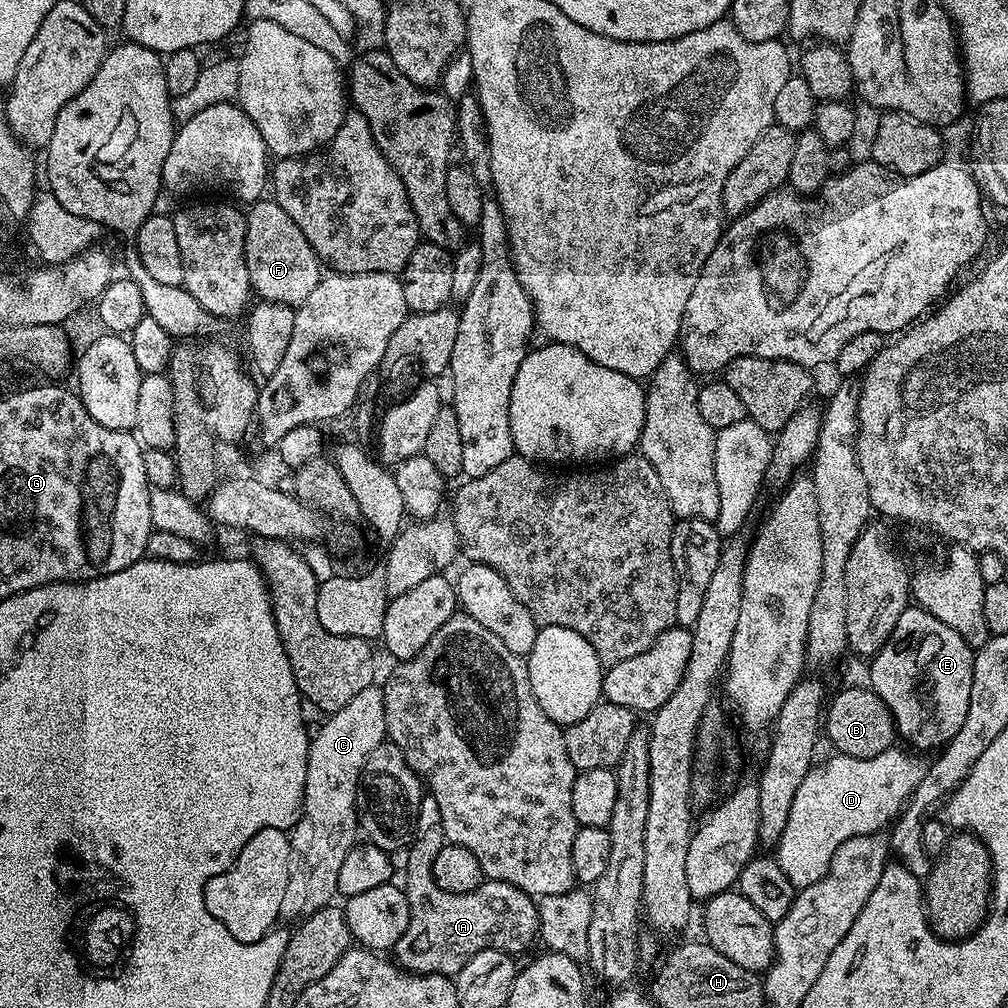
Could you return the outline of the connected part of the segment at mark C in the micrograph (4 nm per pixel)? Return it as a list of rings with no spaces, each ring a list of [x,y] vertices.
[[[373,686],[362,690],[362,694],[354,694],[354,698],[350,702],[346,702],[346,706],[342,706],[342,710],[331,713],[327,717],[328,720],[321,726],[317,732],[308,741],[308,773],[306,774],[306,790],[302,793],[302,811],[300,821],[291,829],[290,839],[294,859],[291,864],[291,876],[289,878],[288,889],[285,892],[284,909],[285,913],[295,918],[306,917],[314,914],[320,908],[329,907],[333,903],[332,896],[337,895],[336,887],[338,886],[338,870],[341,869],[342,862],[345,861],[346,854],[350,853],[352,847],[358,843],[358,817],[356,815],[356,790],[360,787],[360,772],[364,769],[366,758],[370,758],[370,754],[377,746],[385,743],[388,735],[388,727],[386,726],[386,706],[384,705],[384,693],[379,687]]]

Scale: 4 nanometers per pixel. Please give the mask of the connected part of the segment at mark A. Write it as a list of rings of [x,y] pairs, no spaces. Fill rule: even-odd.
[[[416,828],[416,835],[412,837],[411,844],[406,849],[408,861],[404,864],[404,880],[402,879],[402,887],[406,898],[410,902],[410,926],[406,926],[406,934],[402,934],[402,938],[396,943],[394,949],[394,959],[397,964],[406,972],[414,972],[417,974],[430,974],[438,972],[441,976],[454,978],[462,970],[462,966],[466,966],[466,962],[470,962],[470,958],[474,958],[474,954],[478,954],[487,948],[493,948],[499,952],[507,952],[509,954],[517,954],[516,952],[524,952],[533,943],[538,940],[540,923],[538,922],[538,910],[536,909],[537,901],[533,897],[527,896],[522,890],[518,890],[518,886],[510,886],[506,882],[495,882],[494,886],[491,883],[485,882],[479,888],[470,890],[466,894],[450,894],[446,890],[442,890],[438,886],[438,882],[434,882],[434,878],[428,876],[428,860],[432,860],[432,844],[428,844],[428,832],[424,832],[424,828]]]

